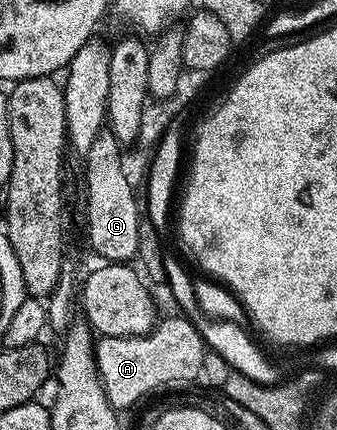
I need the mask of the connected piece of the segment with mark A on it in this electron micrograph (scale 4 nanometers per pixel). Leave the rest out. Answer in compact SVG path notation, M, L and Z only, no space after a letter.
M185 316L162 317L157 325L148 334L139 336L104 336L98 337L95 342L97 352L97 371L103 384L103 392L114 410L124 412L128 406L136 404L140 398L161 390L164 386L173 386L176 382L192 383L199 376L199 368L203 368L203 356L206 352L204 339L196 325Z

